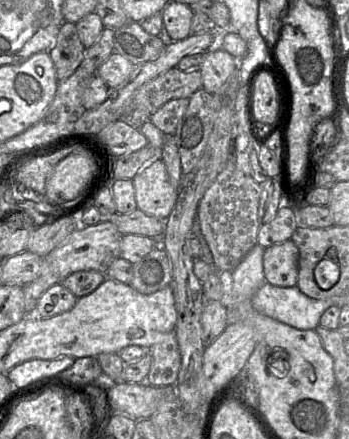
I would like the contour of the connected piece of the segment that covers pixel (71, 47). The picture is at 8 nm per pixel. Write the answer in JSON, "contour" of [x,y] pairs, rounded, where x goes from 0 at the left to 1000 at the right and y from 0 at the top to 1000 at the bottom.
{"contour":[[[181,50],[158,103],[138,116],[166,187],[192,180],[218,162],[241,134],[244,114],[218,57],[203,50]]]}

